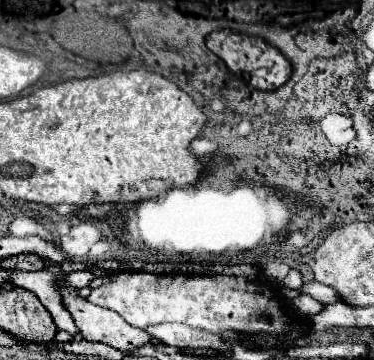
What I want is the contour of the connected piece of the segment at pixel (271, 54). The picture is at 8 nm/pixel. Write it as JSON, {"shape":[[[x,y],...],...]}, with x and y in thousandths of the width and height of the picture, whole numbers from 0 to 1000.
{"shape":[[[591,81],[591,86],[570,86],[564,97],[553,97],[553,131],[580,158],[591,158],[628,208],[660,208],[682,247],[703,247],[703,253],[741,247],[783,203],[773,164],[735,125],[714,119],[698,103],[671,103],[671,97],[644,97],[634,86],[618,86],[618,81]]]}

